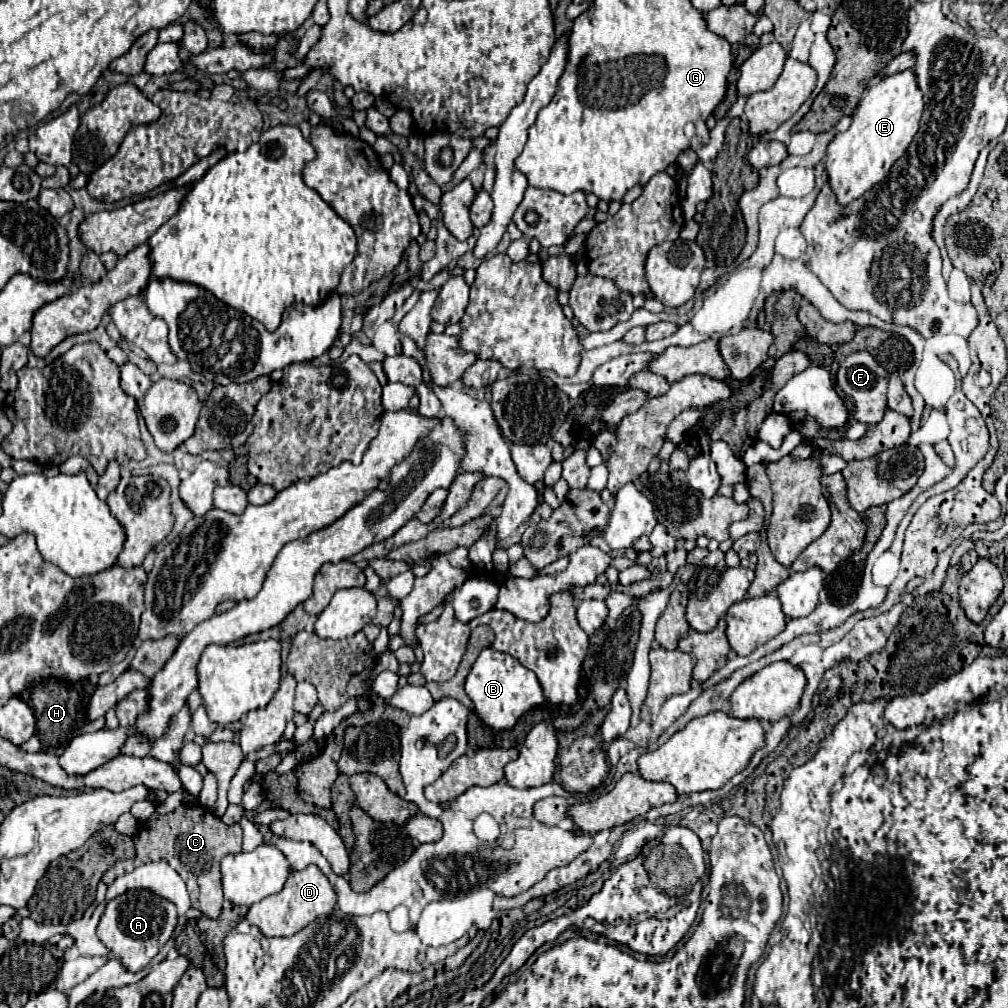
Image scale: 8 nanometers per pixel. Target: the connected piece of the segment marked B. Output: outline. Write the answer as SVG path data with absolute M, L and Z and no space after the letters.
M492 647L484 649L478 655L470 675L466 677L466 693L472 699L478 717L496 731L512 729L526 711L546 701L536 675L530 669L526 669L518 659L500 653Z

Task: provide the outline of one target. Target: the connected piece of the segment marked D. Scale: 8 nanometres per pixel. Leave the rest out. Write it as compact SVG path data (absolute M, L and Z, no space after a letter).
M310 865L302 871L292 871L284 889L252 905L246 919L258 925L258 929L266 937L290 937L302 931L308 923L312 923L320 915L330 915L334 911L334 905L336 905L334 887L330 885L326 875L316 865Z

